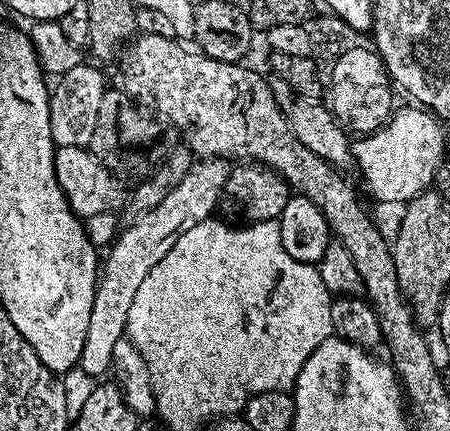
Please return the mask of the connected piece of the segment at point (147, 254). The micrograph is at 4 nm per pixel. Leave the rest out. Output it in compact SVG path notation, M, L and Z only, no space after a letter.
M202 157L194 161L180 185L176 185L160 205L151 211L141 212L136 218L138 220L110 243L100 267L96 297L92 301L92 318L88 320L88 335L84 337L80 364L80 371L84 374L102 375L111 370L112 348L127 334L128 309L132 309L136 289L140 289L144 277L148 277L148 273L166 259L168 249L172 249L172 245L176 245L188 229L202 225L205 219L215 214L231 170L227 160L217 157Z

